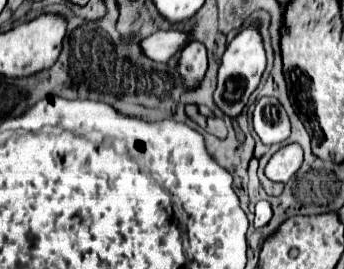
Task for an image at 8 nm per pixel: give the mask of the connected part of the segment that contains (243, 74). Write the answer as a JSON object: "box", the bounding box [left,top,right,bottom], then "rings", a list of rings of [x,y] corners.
{"box":[213,26,267,118],"rings":[[[249,26],[247,30],[241,30],[227,46],[223,58],[221,58],[221,66],[219,66],[219,76],[217,76],[217,88],[213,94],[215,106],[229,118],[239,118],[239,114],[243,112],[243,108],[247,106],[249,96],[255,92],[255,88],[261,82],[261,74],[265,70],[267,58],[265,58],[265,50],[263,50],[263,42],[261,42],[261,34],[257,32],[255,26]]]}

